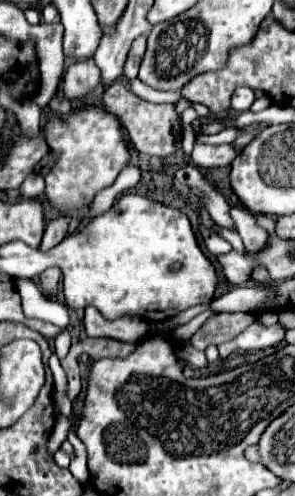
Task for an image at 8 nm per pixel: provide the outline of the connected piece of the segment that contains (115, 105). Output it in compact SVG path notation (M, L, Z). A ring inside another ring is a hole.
M116 81L116 83L110 85L110 89L104 91L102 103L104 103L108 113L116 113L120 117L120 121L122 121L126 133L128 133L128 139L130 139L132 147L138 153L166 159L166 157L172 157L178 151L176 137L174 137L174 125L180 123L180 117L178 117L176 105L170 105L170 103L160 103L160 105L148 103L148 101L136 97L128 89L128 85L124 81Z

